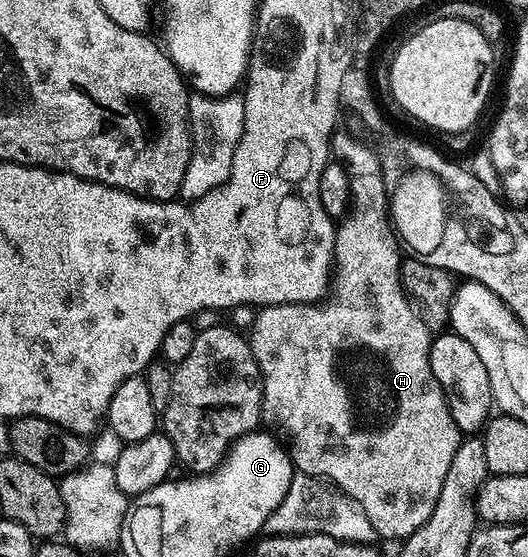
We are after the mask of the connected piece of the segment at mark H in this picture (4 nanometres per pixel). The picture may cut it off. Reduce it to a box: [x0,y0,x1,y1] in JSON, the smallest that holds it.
[250,133,462,538]

